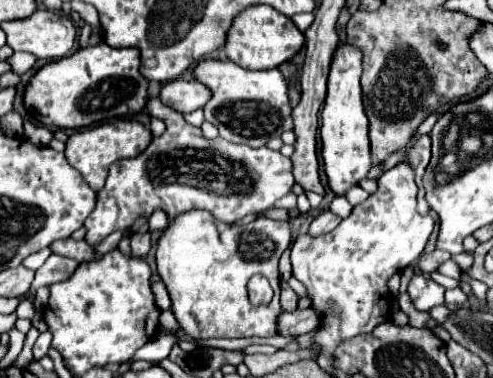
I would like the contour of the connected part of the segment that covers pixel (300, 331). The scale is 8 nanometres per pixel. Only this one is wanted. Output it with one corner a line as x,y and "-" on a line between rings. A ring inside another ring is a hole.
295,309
291,313
283,313
279,317
279,335
305,335
319,327
321,315
309,309

